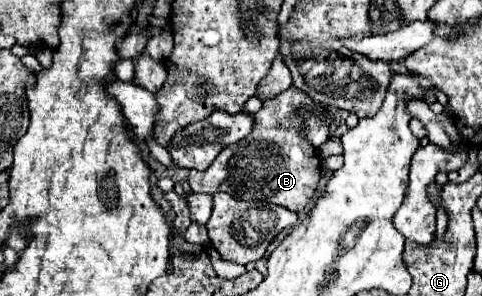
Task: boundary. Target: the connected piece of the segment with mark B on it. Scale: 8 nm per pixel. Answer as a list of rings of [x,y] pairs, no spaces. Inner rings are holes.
[[[295,86],[265,100],[263,108],[255,116],[253,132],[245,140],[233,146],[225,146],[225,150],[217,156],[217,160],[213,160],[213,164],[205,172],[189,172],[187,182],[191,190],[205,194],[227,192],[237,200],[247,202],[269,200],[273,204],[285,206],[291,212],[301,212],[311,202],[319,182],[317,152],[301,134],[301,128],[305,128],[305,124],[301,124],[301,120],[293,120],[293,116],[297,116],[297,110],[305,108],[323,106],[313,102],[305,92],[297,90]],[[289,120],[293,120],[293,124],[289,124]]]

